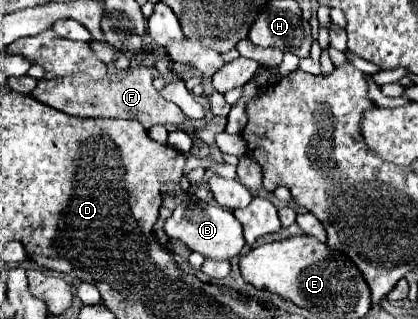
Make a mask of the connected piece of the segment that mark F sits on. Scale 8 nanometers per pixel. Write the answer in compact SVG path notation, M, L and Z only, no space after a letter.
M135 67L123 77L105 77L99 81L89 79L89 75L65 75L51 81L39 79L31 95L37 101L73 117L135 119L145 127L145 131L149 131L157 123L181 125L185 121L183 111L175 103L165 101L151 83L153 83L153 71L149 67Z

